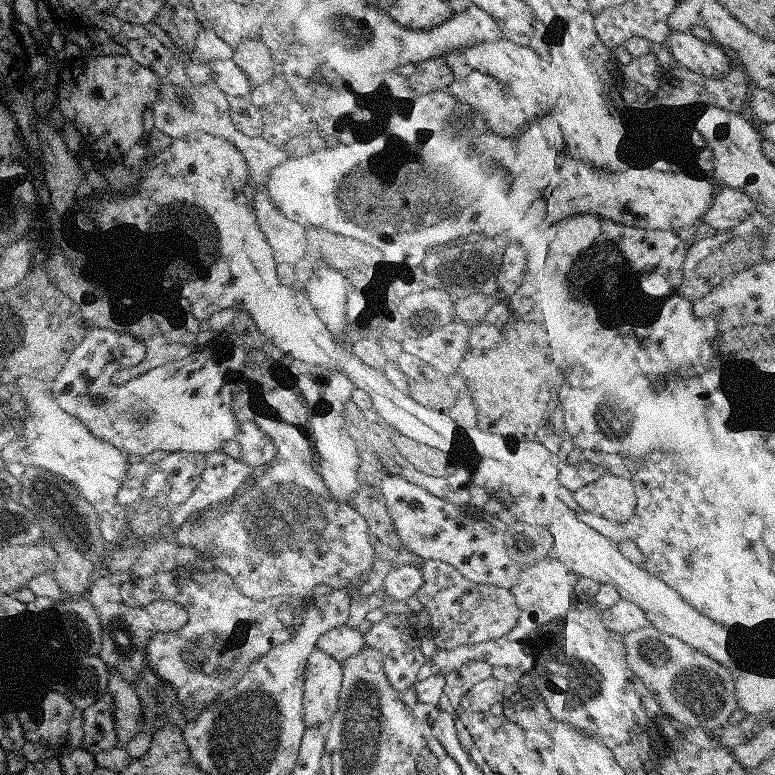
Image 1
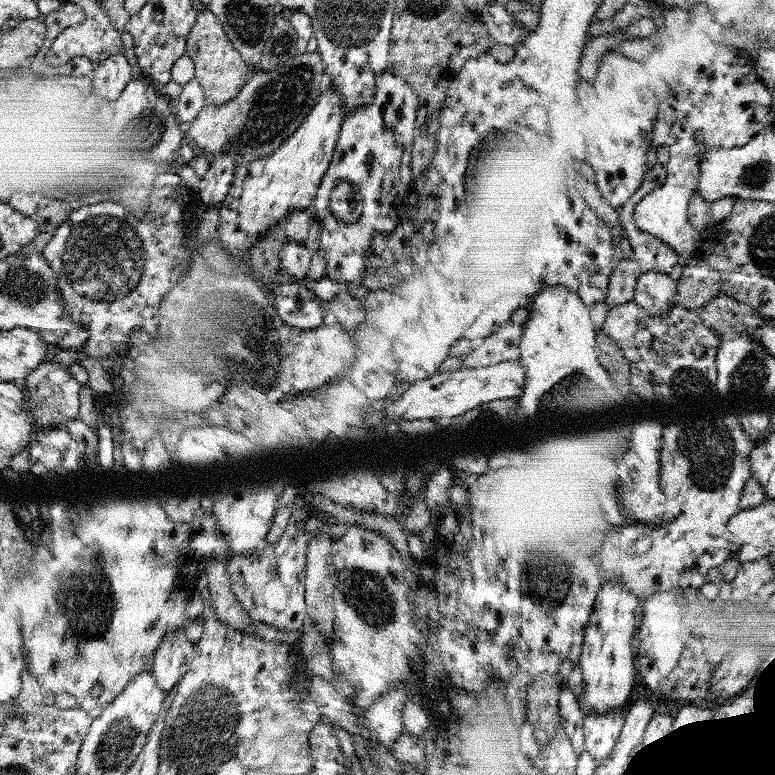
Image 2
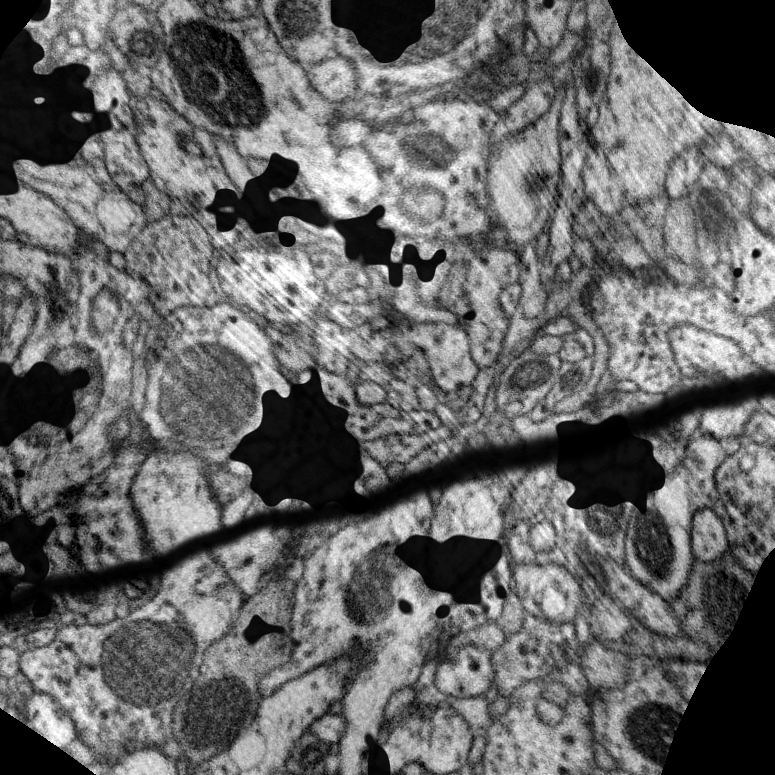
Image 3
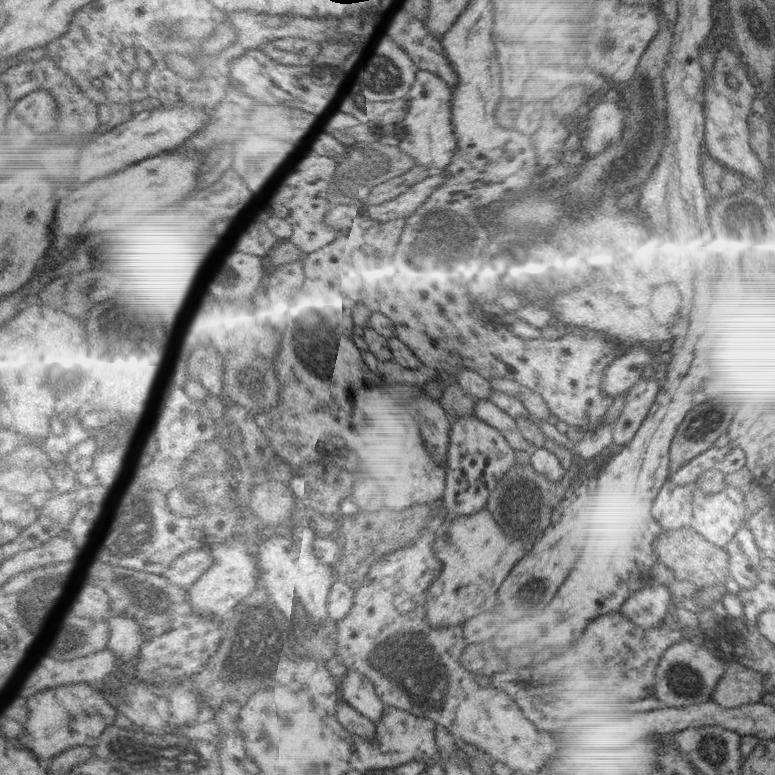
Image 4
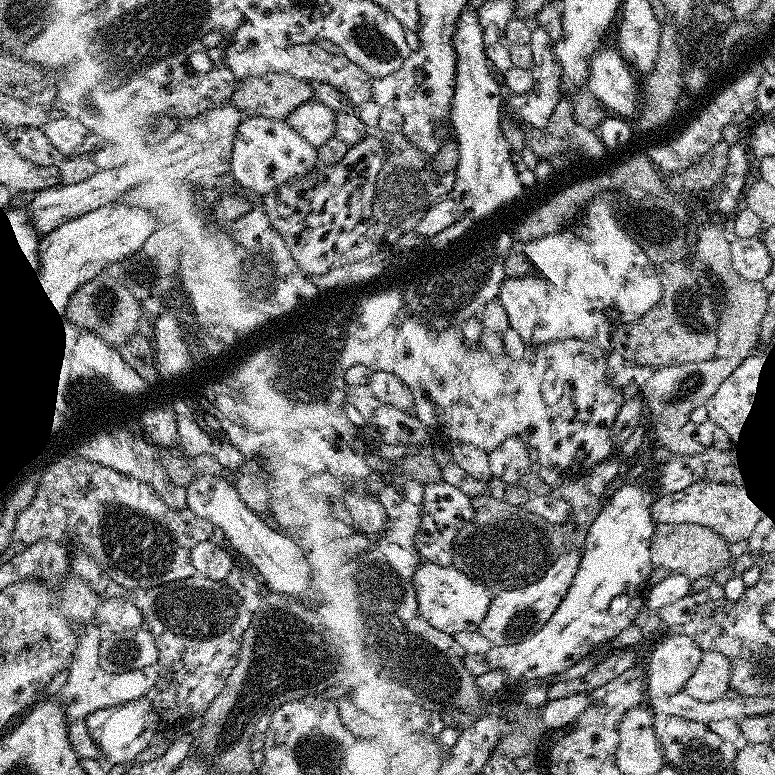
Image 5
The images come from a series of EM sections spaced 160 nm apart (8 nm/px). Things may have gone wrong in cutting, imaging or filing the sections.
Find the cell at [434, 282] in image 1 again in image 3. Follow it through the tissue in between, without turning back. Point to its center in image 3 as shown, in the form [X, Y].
[573, 376]

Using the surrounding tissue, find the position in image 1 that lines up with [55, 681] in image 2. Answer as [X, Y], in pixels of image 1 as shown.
[625, 733]

